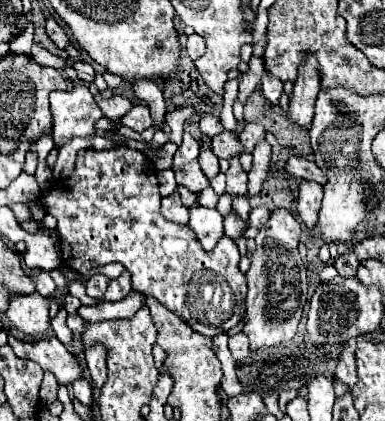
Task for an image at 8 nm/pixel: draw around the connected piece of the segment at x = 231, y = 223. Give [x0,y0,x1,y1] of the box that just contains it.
[225,212,243,240]

